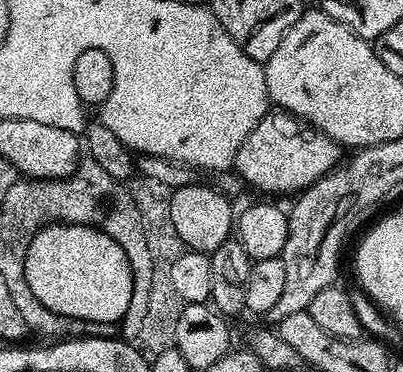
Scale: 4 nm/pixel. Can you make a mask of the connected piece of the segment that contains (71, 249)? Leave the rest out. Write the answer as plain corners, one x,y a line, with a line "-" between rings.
51,223
32,239
24,275
32,295
52,311
101,325
121,322
133,295
133,275
124,247
89,223

